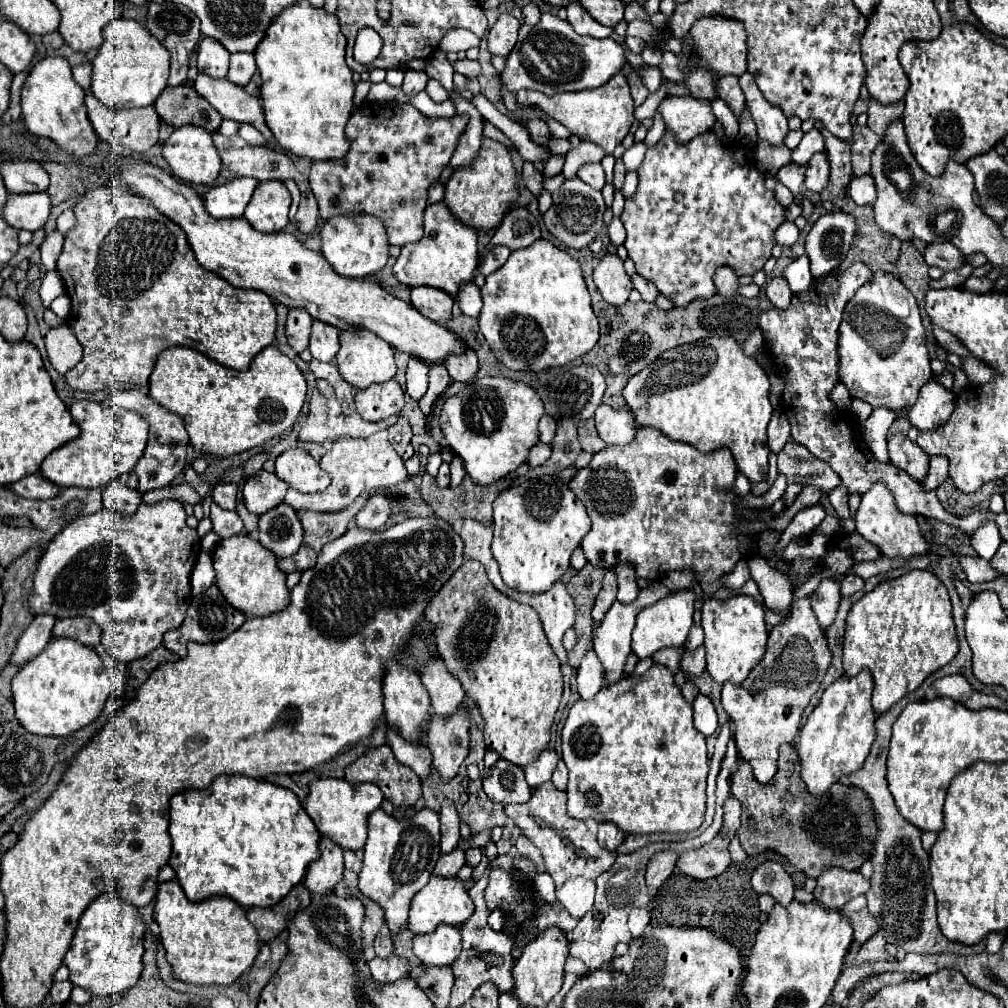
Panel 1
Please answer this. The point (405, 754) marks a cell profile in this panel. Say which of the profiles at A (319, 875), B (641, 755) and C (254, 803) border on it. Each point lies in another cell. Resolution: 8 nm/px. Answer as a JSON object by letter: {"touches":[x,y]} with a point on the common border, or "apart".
{"A":"apart","B":"apart","C":"apart"}

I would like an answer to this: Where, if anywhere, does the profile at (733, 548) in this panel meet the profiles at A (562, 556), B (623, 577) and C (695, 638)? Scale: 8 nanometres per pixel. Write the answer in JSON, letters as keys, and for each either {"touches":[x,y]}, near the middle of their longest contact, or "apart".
{"A":{"touches":[586,511]},"B":{"touches":[631,566]},"C":"apart"}

